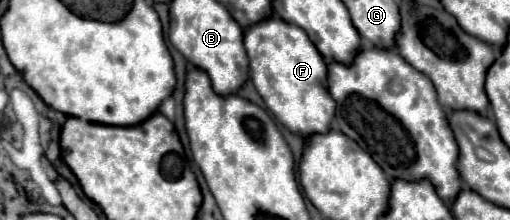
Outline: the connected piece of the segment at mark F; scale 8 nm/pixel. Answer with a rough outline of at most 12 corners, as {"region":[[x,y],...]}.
{"region":[[295,24],[245,32],[251,80],[293,134],[331,130],[327,64]]}

